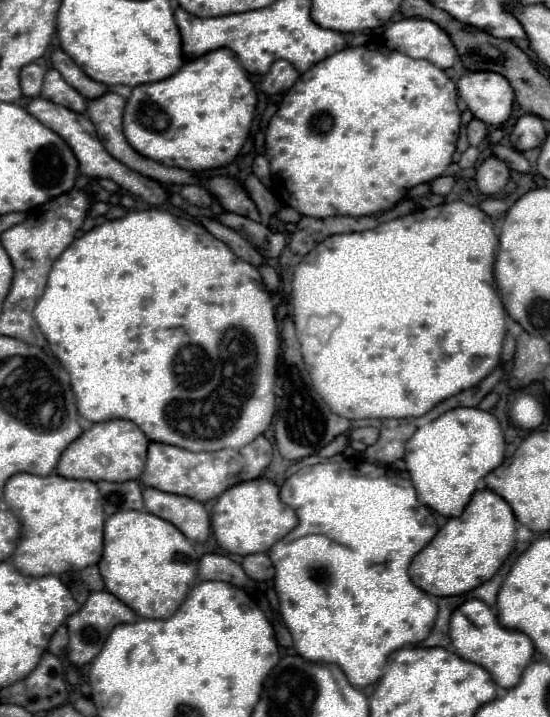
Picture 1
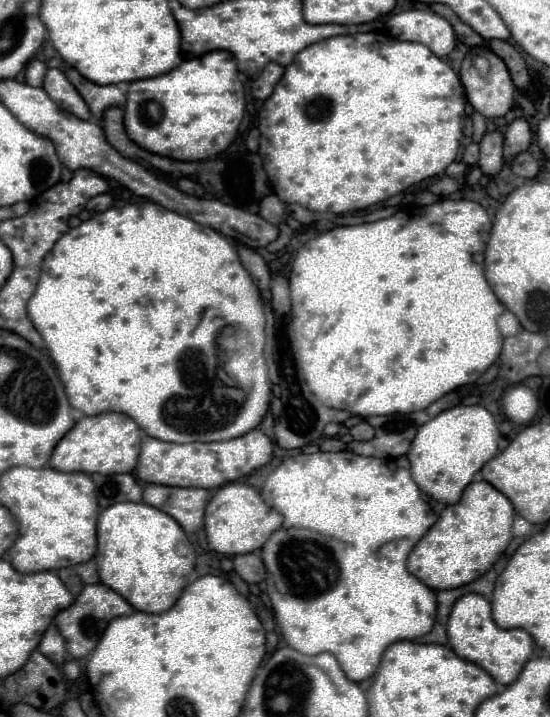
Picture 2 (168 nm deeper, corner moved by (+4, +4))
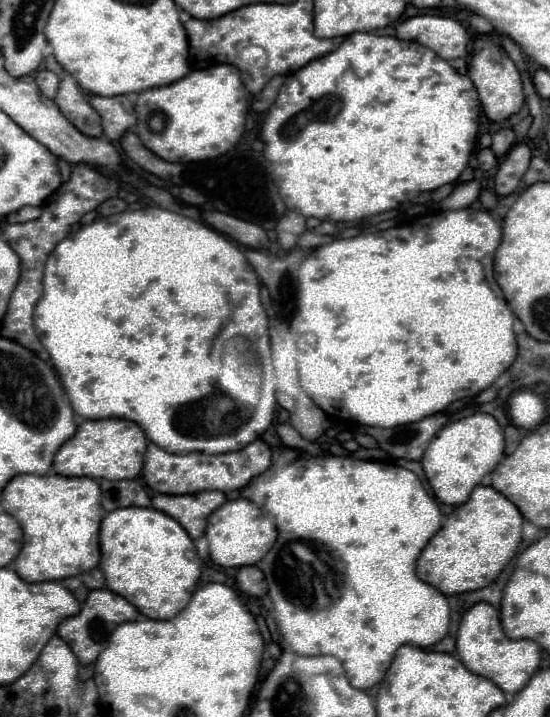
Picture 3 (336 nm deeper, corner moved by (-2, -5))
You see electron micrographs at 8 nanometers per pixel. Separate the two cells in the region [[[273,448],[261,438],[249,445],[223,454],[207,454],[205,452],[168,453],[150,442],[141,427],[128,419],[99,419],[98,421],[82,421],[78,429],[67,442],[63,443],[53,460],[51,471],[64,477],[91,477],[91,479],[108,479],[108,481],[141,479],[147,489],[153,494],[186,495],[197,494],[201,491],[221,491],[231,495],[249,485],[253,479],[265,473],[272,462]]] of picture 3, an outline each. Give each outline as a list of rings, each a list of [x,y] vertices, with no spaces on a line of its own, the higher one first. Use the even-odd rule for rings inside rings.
[[[99,419],[82,421],[67,442],[63,443],[53,460],[51,471],[64,477],[91,477],[108,481],[132,480],[141,477],[148,438],[141,427],[128,419]]]
[[[261,438],[239,451],[223,454],[168,453],[149,441],[140,479],[153,494],[186,495],[201,491],[221,491],[229,496],[231,495],[229,491],[234,491],[235,494],[265,473],[271,467],[272,453],[273,448]]]

